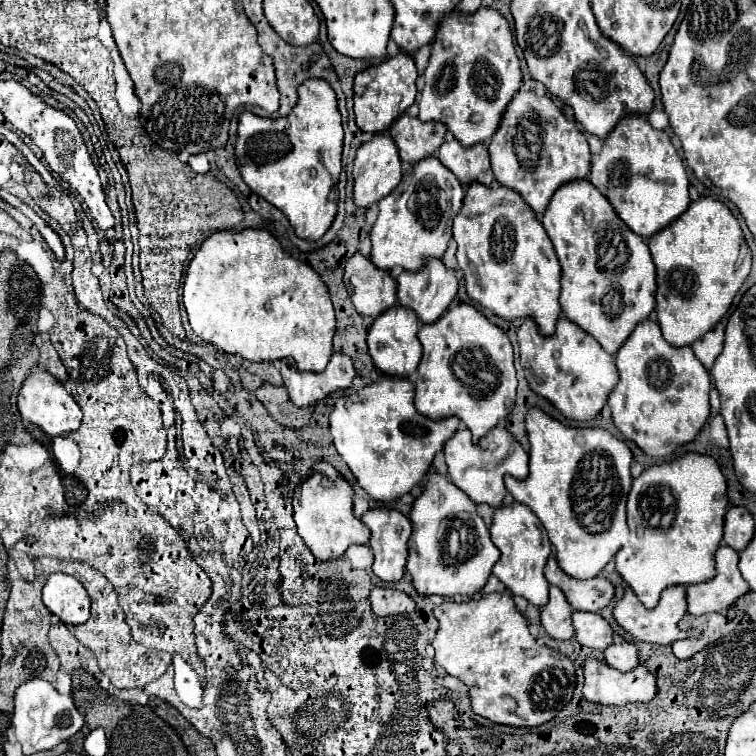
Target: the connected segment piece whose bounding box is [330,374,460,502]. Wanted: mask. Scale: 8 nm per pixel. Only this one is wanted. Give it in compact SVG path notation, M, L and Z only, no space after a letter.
M380 374L370 386L336 398L330 414L330 432L338 454L344 458L358 484L374 498L392 502L410 492L428 472L434 454L458 430L460 420L446 416L440 420L418 414L414 406L414 386L408 378Z

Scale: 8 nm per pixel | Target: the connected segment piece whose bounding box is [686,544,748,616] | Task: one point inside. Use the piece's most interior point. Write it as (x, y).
(715, 595)

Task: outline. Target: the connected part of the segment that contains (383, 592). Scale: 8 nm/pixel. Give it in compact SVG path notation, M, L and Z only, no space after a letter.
M372 588L370 592L372 612L376 616L390 616L390 614L408 614L414 610L414 600L396 588Z

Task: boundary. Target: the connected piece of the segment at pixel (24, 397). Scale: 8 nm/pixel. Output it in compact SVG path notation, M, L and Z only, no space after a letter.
M42 368L32 370L28 374L28 378L24 380L24 384L18 392L18 410L20 410L20 416L24 420L40 426L48 436L68 434L68 432L76 430L80 420L82 420L80 406L76 404L72 394L64 388L62 382L58 382L50 372L42 370Z

